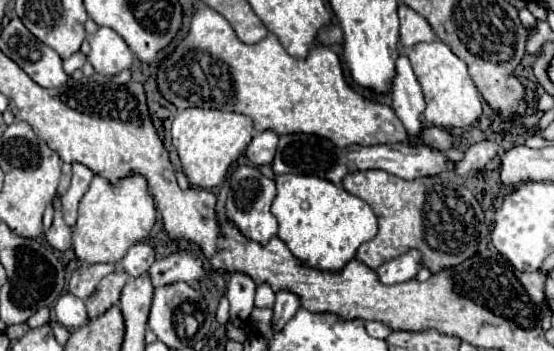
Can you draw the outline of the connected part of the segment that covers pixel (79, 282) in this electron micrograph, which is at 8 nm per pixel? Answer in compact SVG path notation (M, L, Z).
M109 263L83 265L83 267L79 267L79 269L71 275L71 279L69 279L69 291L71 291L73 295L81 297L81 299L87 299L87 297L95 291L97 283L99 283L105 275L109 275L109 273L113 273L113 271L117 271L117 265L109 265Z

